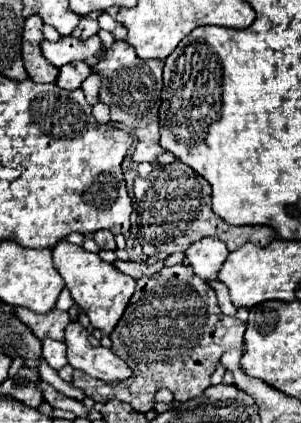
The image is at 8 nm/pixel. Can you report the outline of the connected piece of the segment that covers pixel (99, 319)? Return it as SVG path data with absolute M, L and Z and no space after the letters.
M61 240L55 248L53 248L53 264L57 268L57 272L61 274L61 278L65 280L65 286L71 292L71 298L75 300L75 304L85 310L85 314L89 316L93 328L101 330L103 336L109 336L115 328L115 324L121 320L129 298L133 296L135 290L135 280L123 272L119 272L113 264L103 262L97 254L91 254L87 250L83 250L81 246L73 246L65 240Z

